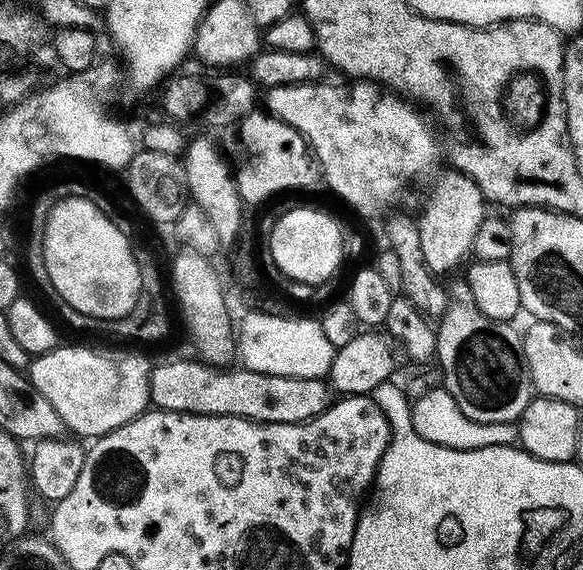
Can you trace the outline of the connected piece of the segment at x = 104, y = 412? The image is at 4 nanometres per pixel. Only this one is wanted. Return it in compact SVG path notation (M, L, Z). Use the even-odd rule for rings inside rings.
M59 346L31 359L28 379L35 390L56 406L56 414L60 414L75 437L97 438L147 411L151 371L151 361L146 361L138 352L101 352L98 348Z

